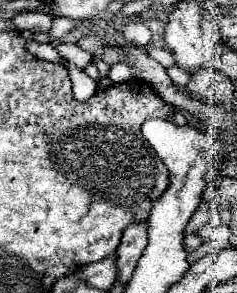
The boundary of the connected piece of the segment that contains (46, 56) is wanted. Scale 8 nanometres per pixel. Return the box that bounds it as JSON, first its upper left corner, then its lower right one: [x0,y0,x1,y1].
[25,40,61,63]

